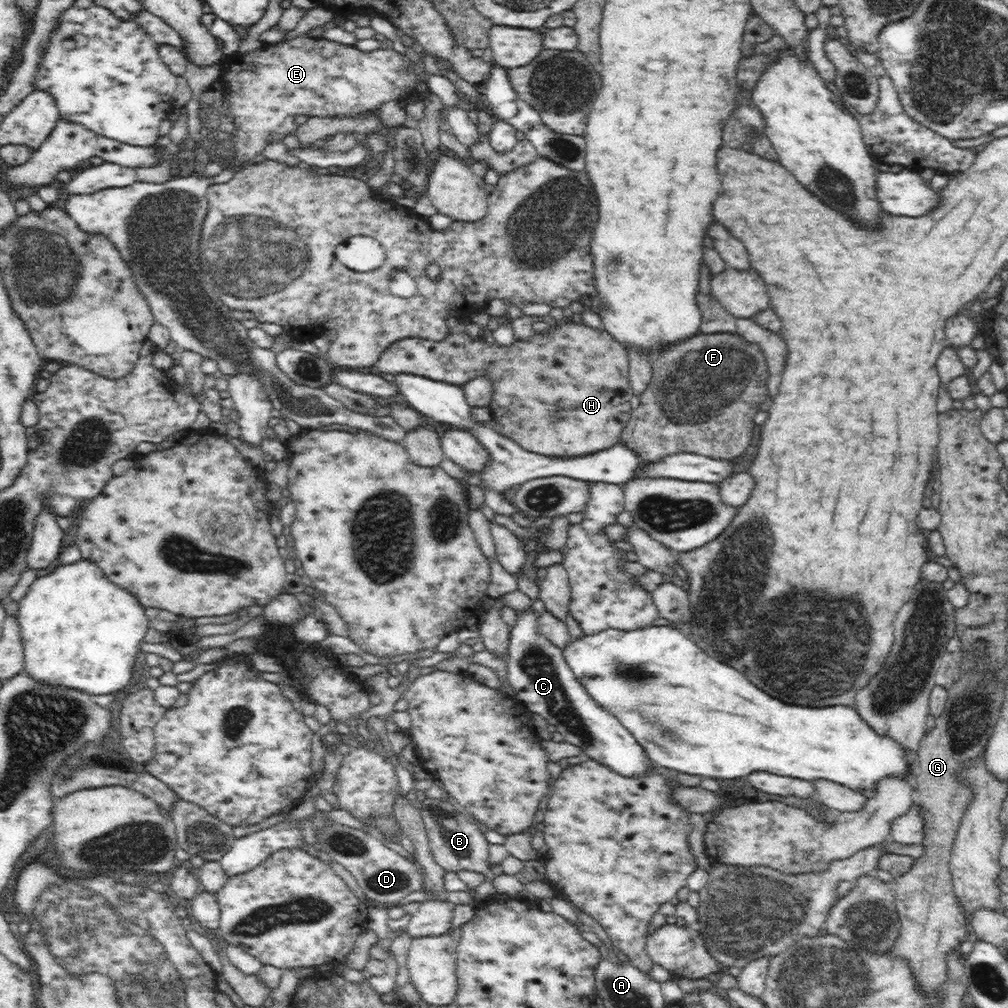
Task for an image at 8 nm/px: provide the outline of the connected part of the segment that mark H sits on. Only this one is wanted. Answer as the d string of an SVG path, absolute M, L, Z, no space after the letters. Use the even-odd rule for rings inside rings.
M566 319L566 321L558 323L556 328L552 326L546 332L535 332L530 341L516 339L510 346L490 345L487 341L480 338L470 337L462 329L456 330L440 342L429 341L418 337L405 338L393 342L389 347L384 349L380 358L374 363L379 372L396 374L423 374L430 380L436 380L442 383L463 386L470 380L477 377L488 377L492 383L493 391L489 402L489 410L491 411L491 428L500 431L506 438L518 443L524 450L529 453L540 453L541 455L552 457L579 457L613 447L620 441L621 432L627 426L628 419L631 418L630 398L633 396L633 390L629 380L629 356L624 346L604 329L596 329L584 324L578 324L574 321Z

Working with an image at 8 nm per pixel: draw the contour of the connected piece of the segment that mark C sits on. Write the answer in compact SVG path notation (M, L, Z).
M533 610L516 611L516 624L509 628L510 658L507 678L518 697L529 711L544 717L549 725L564 736L564 740L582 749L582 757L594 759L616 773L637 777L649 771L651 760L644 754L634 736L604 708L600 708L578 682L570 669L563 650L551 644L538 631L538 614Z

